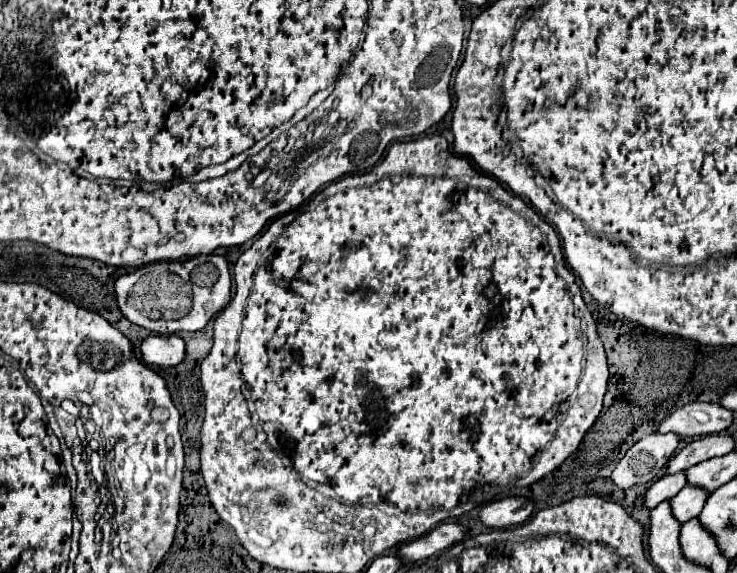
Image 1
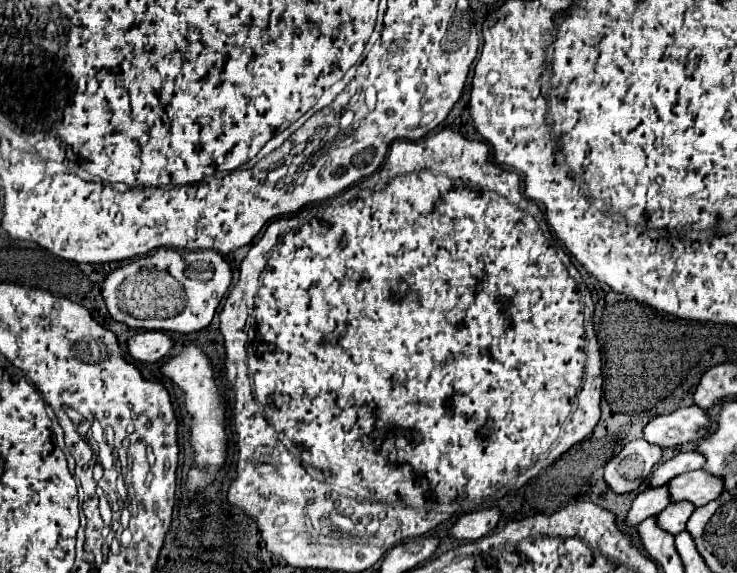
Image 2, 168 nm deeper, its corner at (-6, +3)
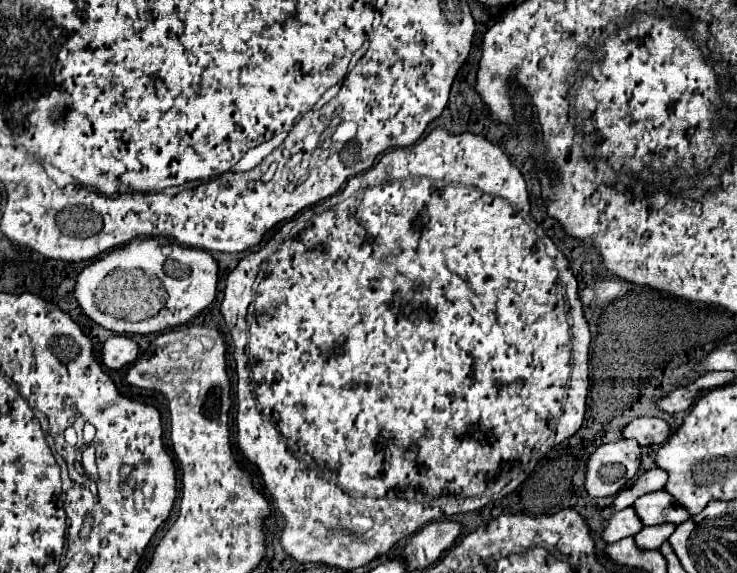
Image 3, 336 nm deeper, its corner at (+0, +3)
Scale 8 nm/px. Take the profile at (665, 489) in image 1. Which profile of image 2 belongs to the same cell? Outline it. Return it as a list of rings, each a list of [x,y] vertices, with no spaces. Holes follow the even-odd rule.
[[[666,486],[644,490],[644,492],[640,492],[640,494],[636,496],[636,500],[632,502],[630,512],[628,512],[624,524],[630,526],[630,528],[634,528],[634,526],[638,526],[642,520],[652,518],[652,516],[658,516],[668,504],[670,504],[670,494],[668,494]]]

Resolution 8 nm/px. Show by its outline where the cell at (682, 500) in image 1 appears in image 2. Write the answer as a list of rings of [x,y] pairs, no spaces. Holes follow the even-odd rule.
[[[686,502],[670,504],[668,508],[662,510],[662,514],[658,514],[656,524],[660,524],[660,528],[664,532],[670,532],[672,536],[676,536],[678,532],[682,532],[686,528],[686,522],[692,512],[694,512],[692,504],[686,504]]]

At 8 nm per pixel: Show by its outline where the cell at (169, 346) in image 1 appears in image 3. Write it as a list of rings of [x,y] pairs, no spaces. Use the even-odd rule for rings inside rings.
[[[110,336],[102,346],[102,364],[106,368],[124,368],[138,358],[138,344],[128,336]]]

